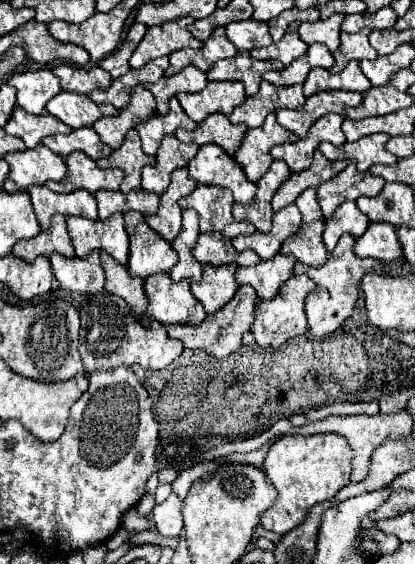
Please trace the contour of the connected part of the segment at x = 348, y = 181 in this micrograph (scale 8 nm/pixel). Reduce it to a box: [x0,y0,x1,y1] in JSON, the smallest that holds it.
[317,163,385,217]

